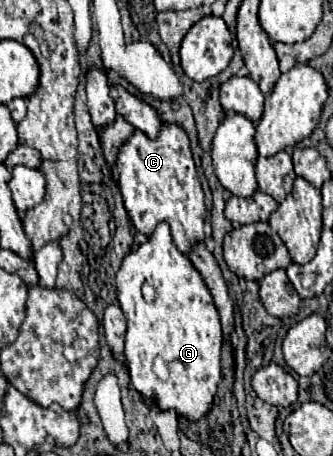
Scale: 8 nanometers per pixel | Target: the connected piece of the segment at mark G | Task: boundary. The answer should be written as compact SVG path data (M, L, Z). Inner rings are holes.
M161 222L147 242L131 250L115 276L117 300L127 318L125 356L131 386L157 404L159 410L177 410L189 420L205 416L213 404L217 382L221 380L221 322L213 296L203 276L183 254L171 236L169 224ZM145 288L151 292L145 294ZM161 356L169 378L161 380L153 372L153 360Z

